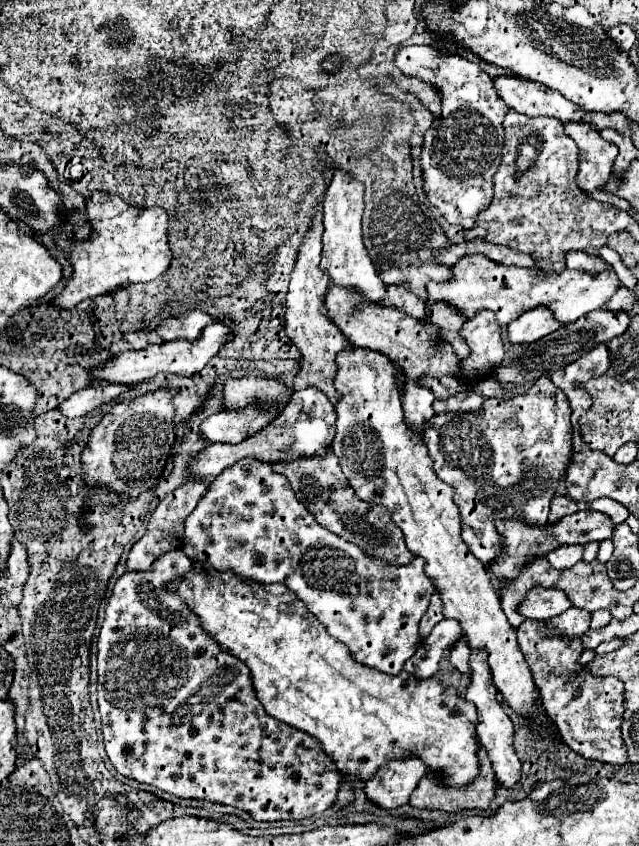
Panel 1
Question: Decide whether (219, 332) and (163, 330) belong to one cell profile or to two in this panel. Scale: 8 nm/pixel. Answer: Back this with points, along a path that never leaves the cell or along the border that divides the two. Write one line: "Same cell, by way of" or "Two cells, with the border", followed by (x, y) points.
Two cells, with the border (164, 341), (178, 339), (188, 340), (189, 342), (195, 341), (207, 329), (207, 326), (212, 326), (212, 323), (215, 323), (217, 321)

